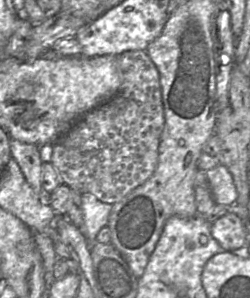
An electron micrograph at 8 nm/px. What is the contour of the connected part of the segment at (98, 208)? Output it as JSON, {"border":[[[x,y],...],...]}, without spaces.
{"border":[[[91,193],[81,195],[83,206],[83,224],[78,228],[87,241],[96,241],[99,231],[108,224],[112,205],[98,200]]]}

